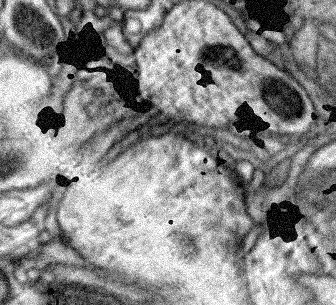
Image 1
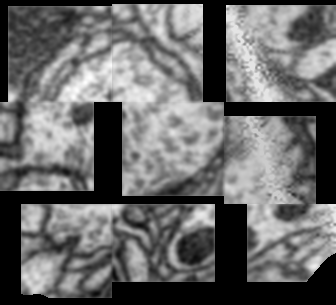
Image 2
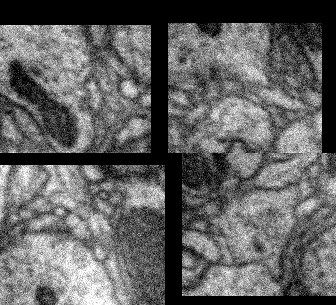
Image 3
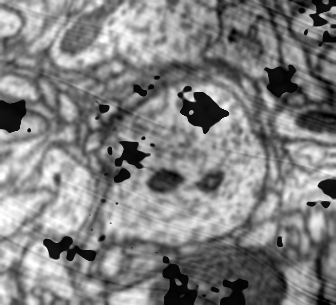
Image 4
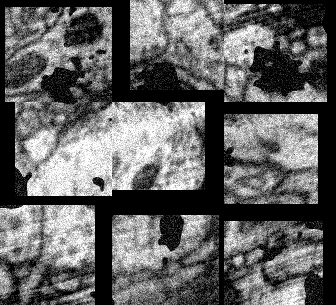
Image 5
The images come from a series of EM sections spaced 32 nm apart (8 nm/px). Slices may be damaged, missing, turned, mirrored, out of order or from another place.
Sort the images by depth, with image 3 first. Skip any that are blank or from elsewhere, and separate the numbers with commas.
3, 4, 1, 2, 5

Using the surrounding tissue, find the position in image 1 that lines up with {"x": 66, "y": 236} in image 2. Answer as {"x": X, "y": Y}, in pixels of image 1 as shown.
{"x": 302, "y": 287}

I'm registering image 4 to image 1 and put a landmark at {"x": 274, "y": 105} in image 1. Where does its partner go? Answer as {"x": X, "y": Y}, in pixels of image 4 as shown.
{"x": 86, "y": 41}

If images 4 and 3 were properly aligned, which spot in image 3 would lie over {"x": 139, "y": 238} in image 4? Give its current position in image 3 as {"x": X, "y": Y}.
{"x": 268, "y": 53}

